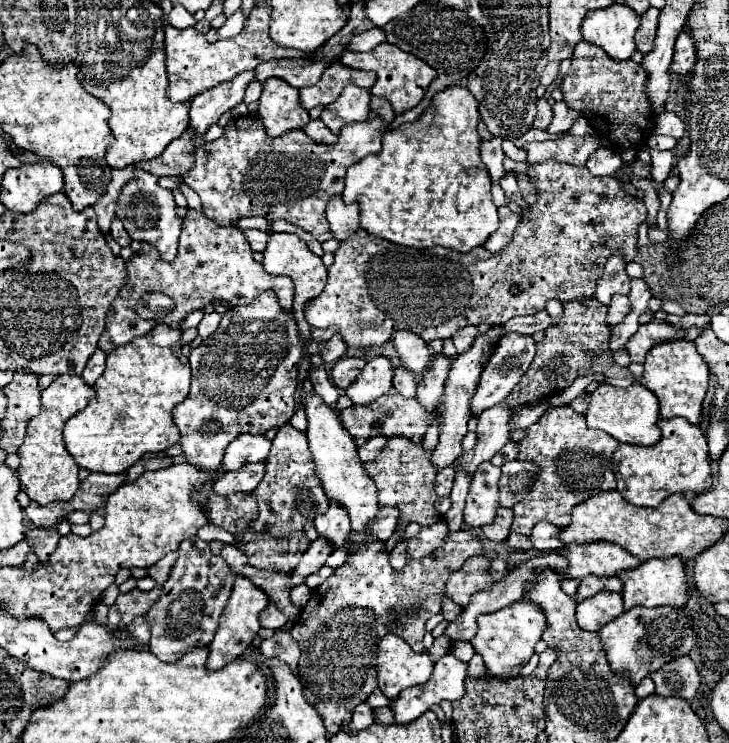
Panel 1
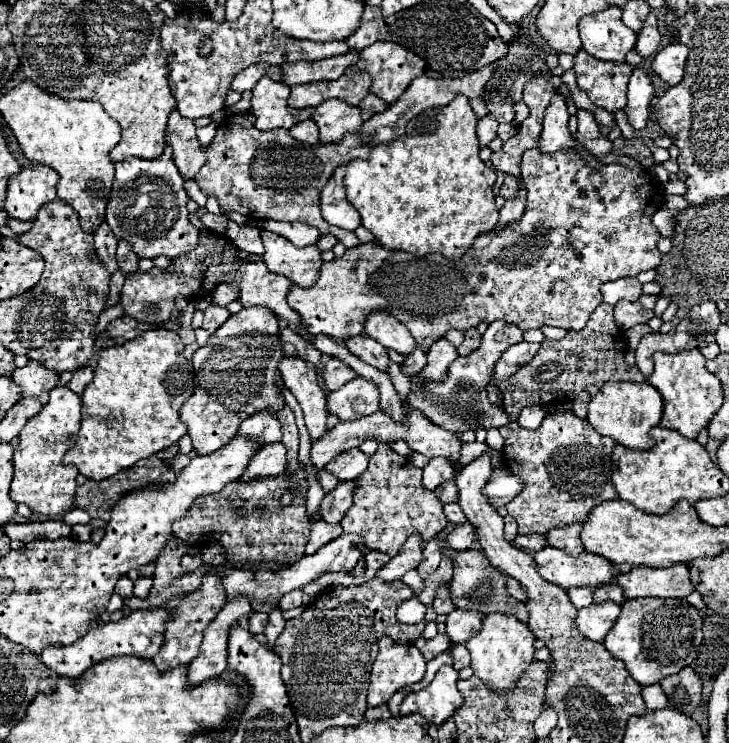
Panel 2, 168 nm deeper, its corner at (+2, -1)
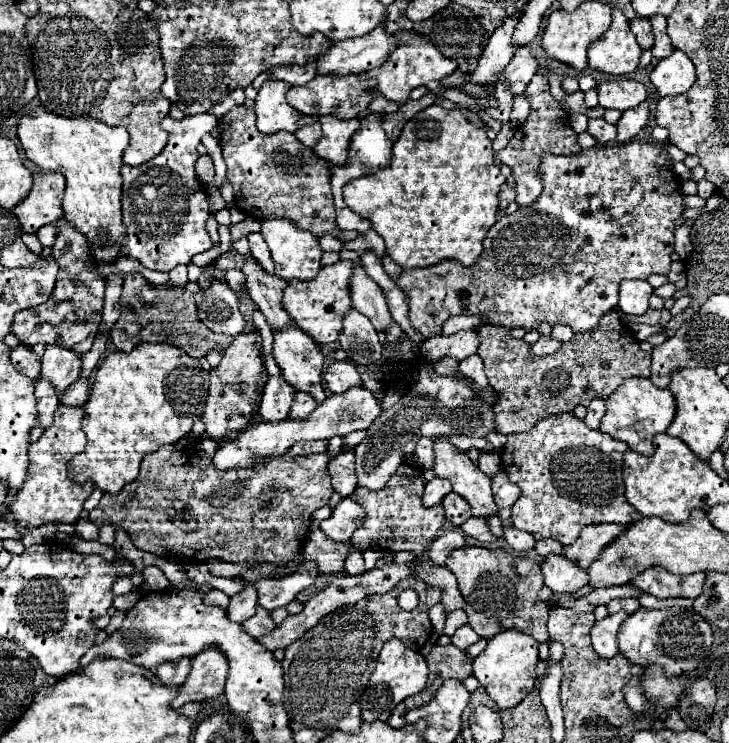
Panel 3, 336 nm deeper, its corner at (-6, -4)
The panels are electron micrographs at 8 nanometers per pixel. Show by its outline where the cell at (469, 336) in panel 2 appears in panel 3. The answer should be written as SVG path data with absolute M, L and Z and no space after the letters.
M609 311L595 331L573 335L571 341L547 357L531 355L529 343L513 341L507 327L483 325L477 331L481 339L477 355L485 363L489 385L501 393L493 413L495 431L503 435L527 431L549 415L571 413L577 405L587 407L595 397L607 399L627 377L651 375L651 353L641 351L639 341L623 329L615 311Z

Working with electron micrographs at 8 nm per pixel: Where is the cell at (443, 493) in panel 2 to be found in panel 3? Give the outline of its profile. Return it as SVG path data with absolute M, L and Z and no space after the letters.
M449 493L445 499L443 499L443 509L445 509L445 517L453 523L453 525L461 525L465 523L469 517L471 517L471 511L469 511L469 503L459 497L457 493Z

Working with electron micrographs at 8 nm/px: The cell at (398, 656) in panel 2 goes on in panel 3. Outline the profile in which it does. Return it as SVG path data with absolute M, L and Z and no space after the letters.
M399 639L387 641L377 657L377 667L367 683L367 689L361 695L361 719L365 723L371 723L371 721L385 723L397 703L405 701L409 695L415 695L425 689L427 675L429 675L429 669L427 669L425 657L421 653L405 647Z

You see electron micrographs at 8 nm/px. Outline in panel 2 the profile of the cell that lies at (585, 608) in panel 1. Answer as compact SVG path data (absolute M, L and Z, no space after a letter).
M615 602L591 604L577 612L575 624L585 638L603 642L609 628L613 628L613 624L617 622L619 612L621 612L621 604L615 604Z

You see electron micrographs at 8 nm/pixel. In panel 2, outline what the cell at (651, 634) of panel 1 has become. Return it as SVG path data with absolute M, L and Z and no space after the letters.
M637 598L623 602L621 616L605 638L605 648L613 658L625 662L629 674L641 684L657 684L663 676L675 674L689 666L703 642L701 616L687 600Z

